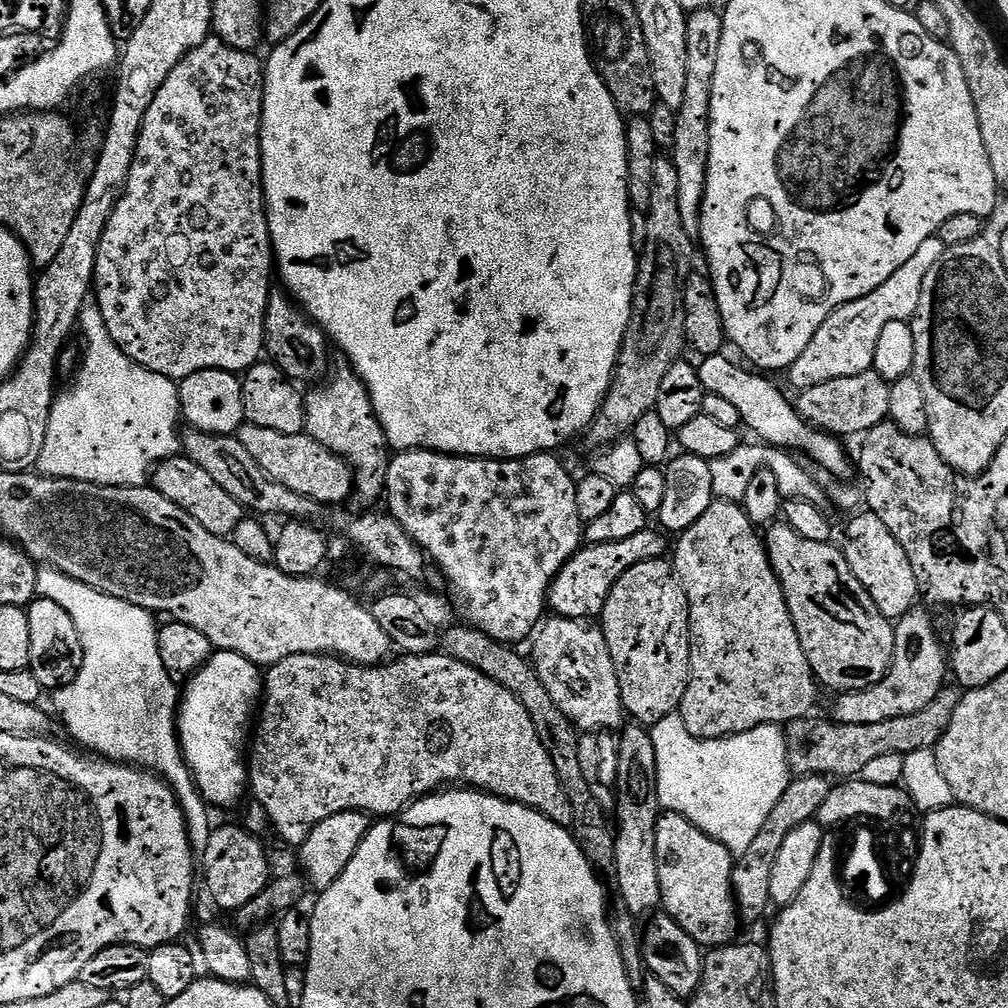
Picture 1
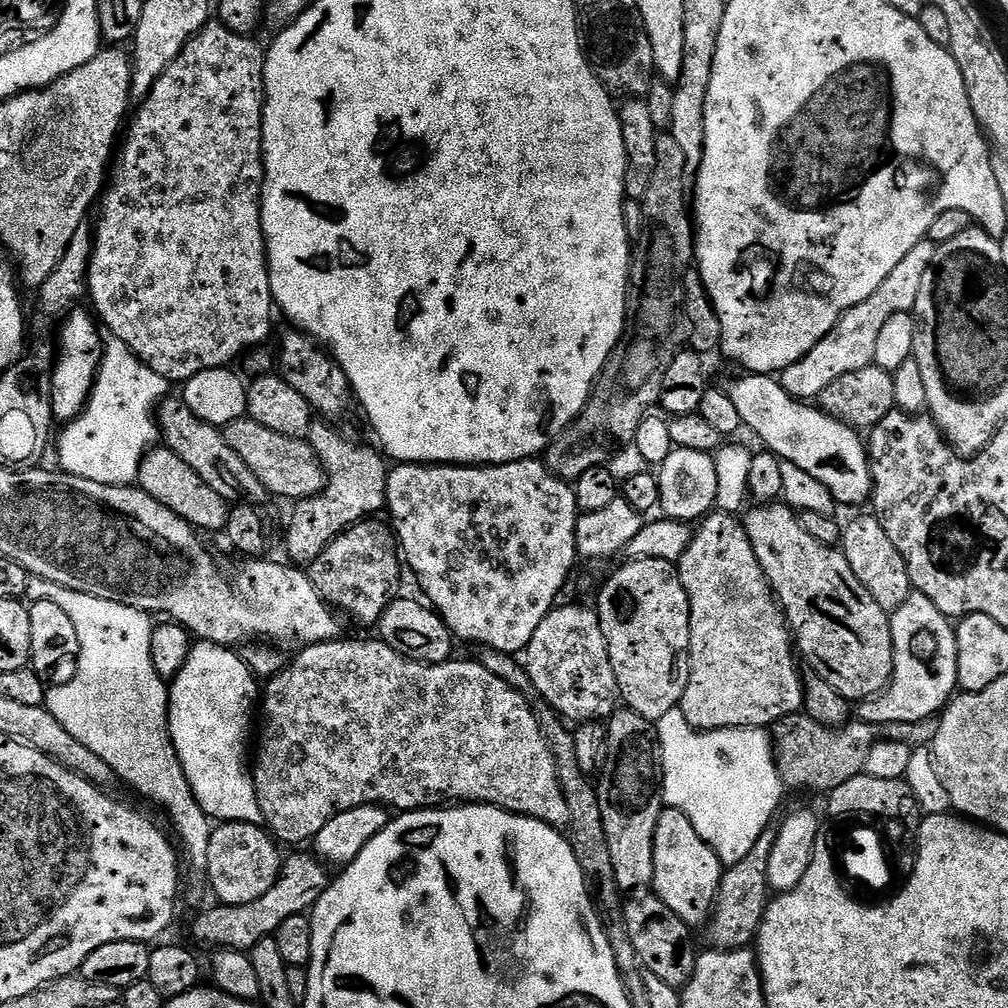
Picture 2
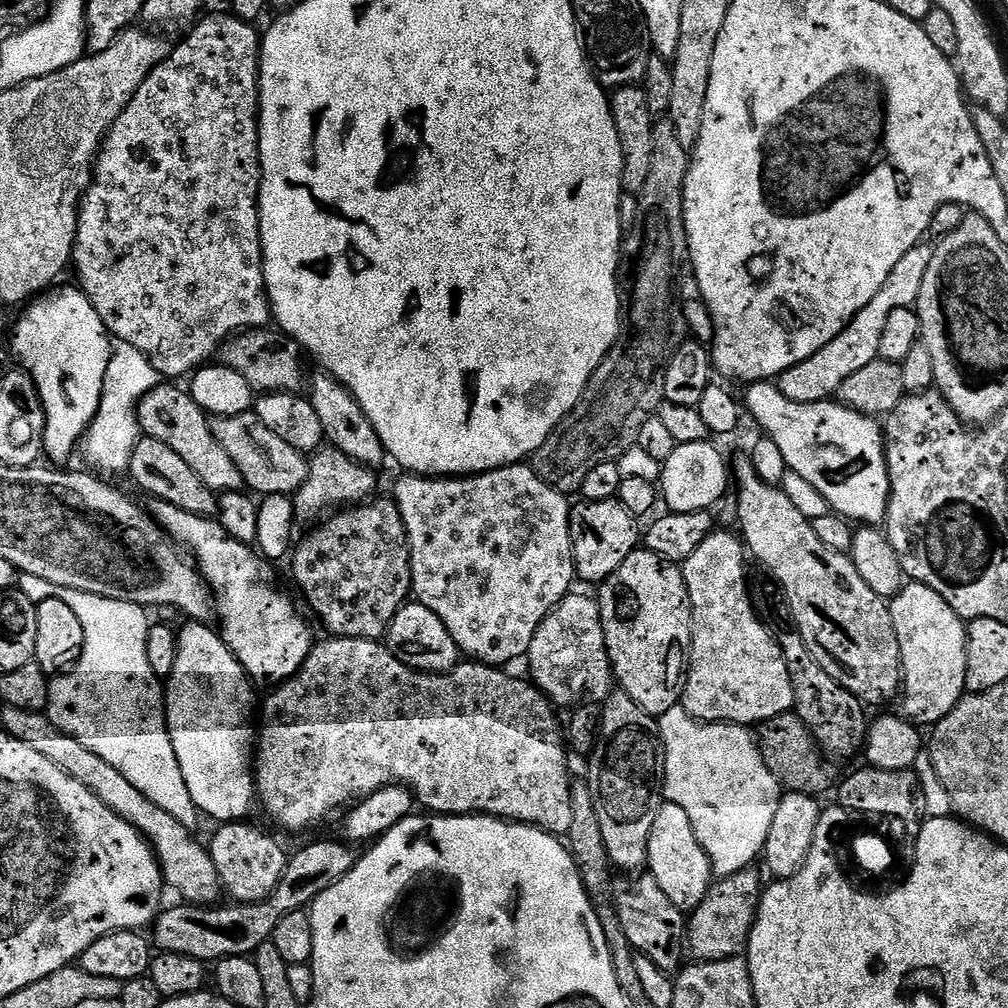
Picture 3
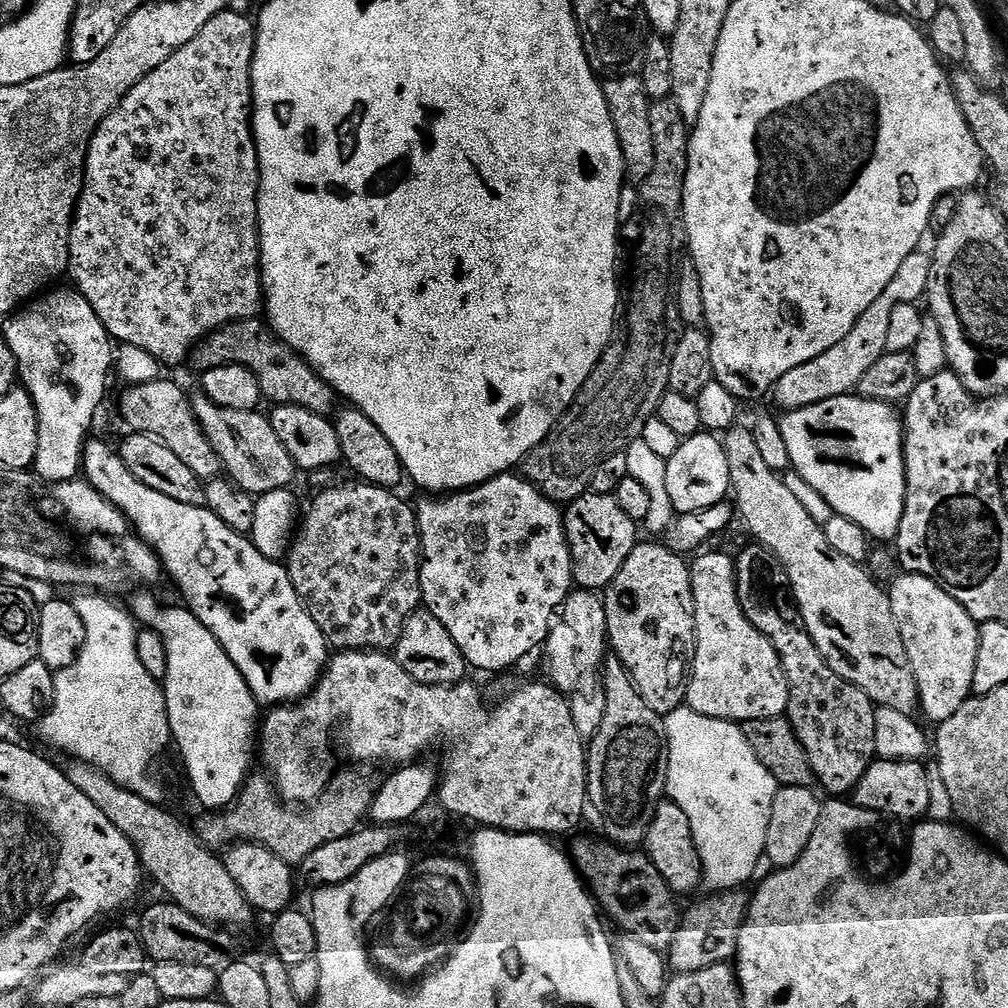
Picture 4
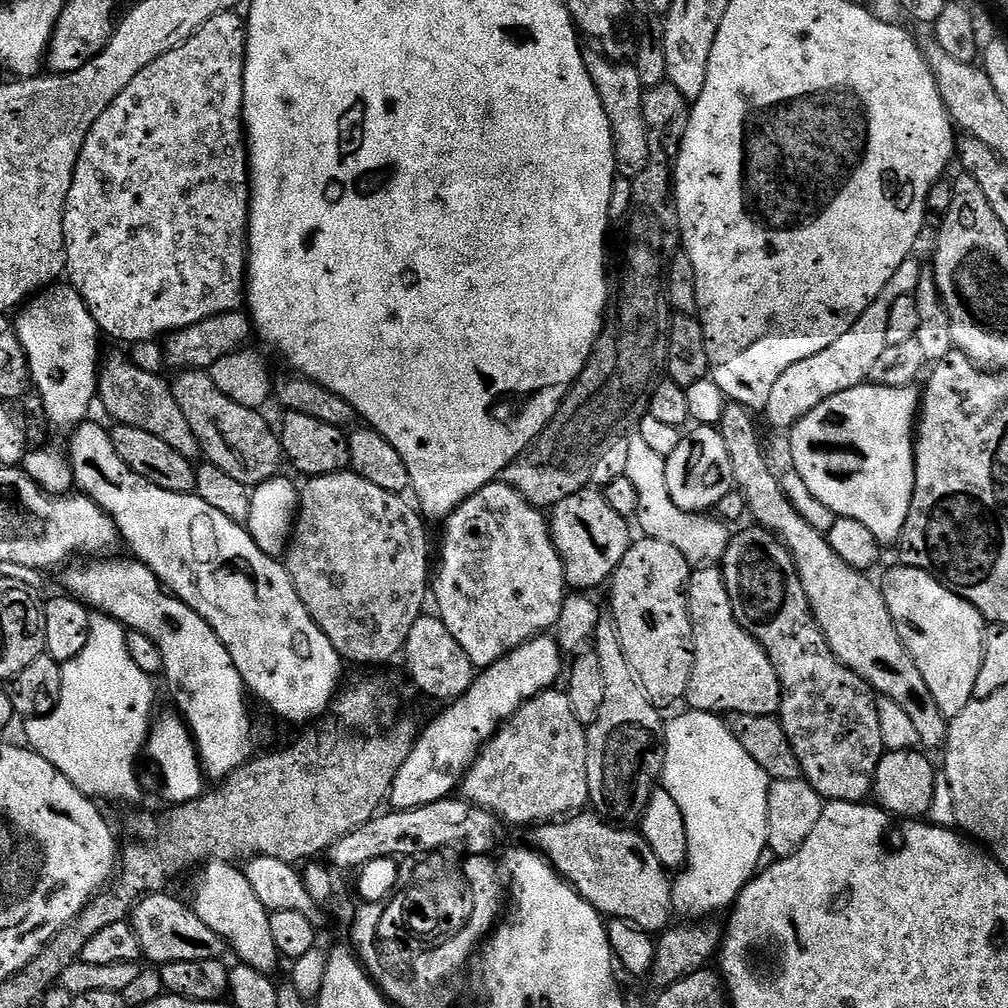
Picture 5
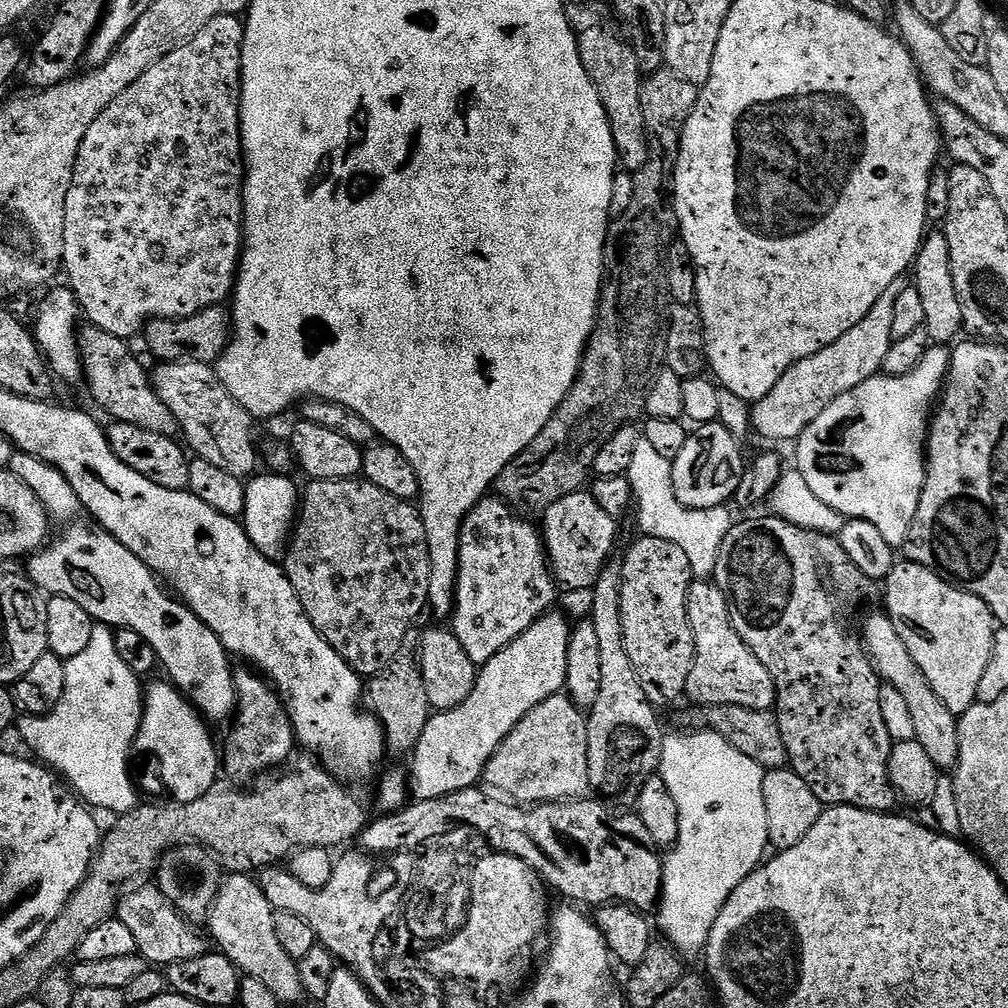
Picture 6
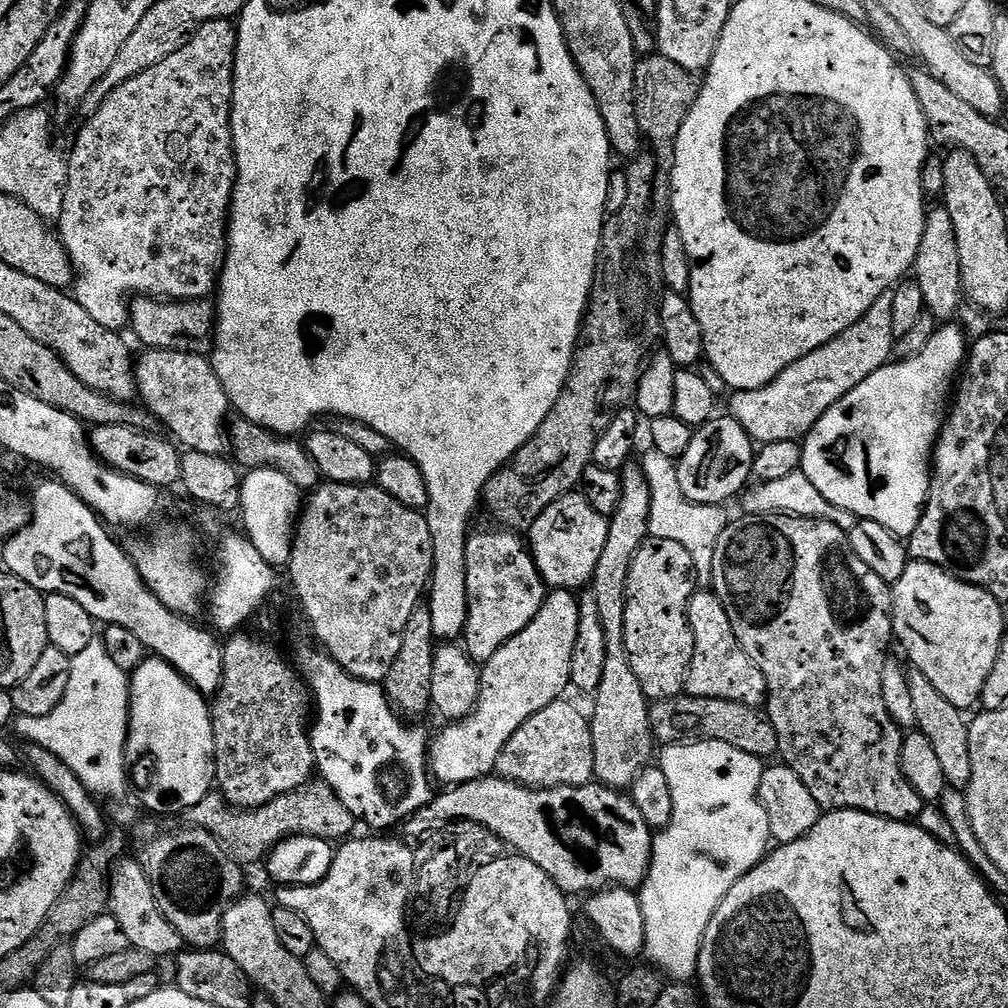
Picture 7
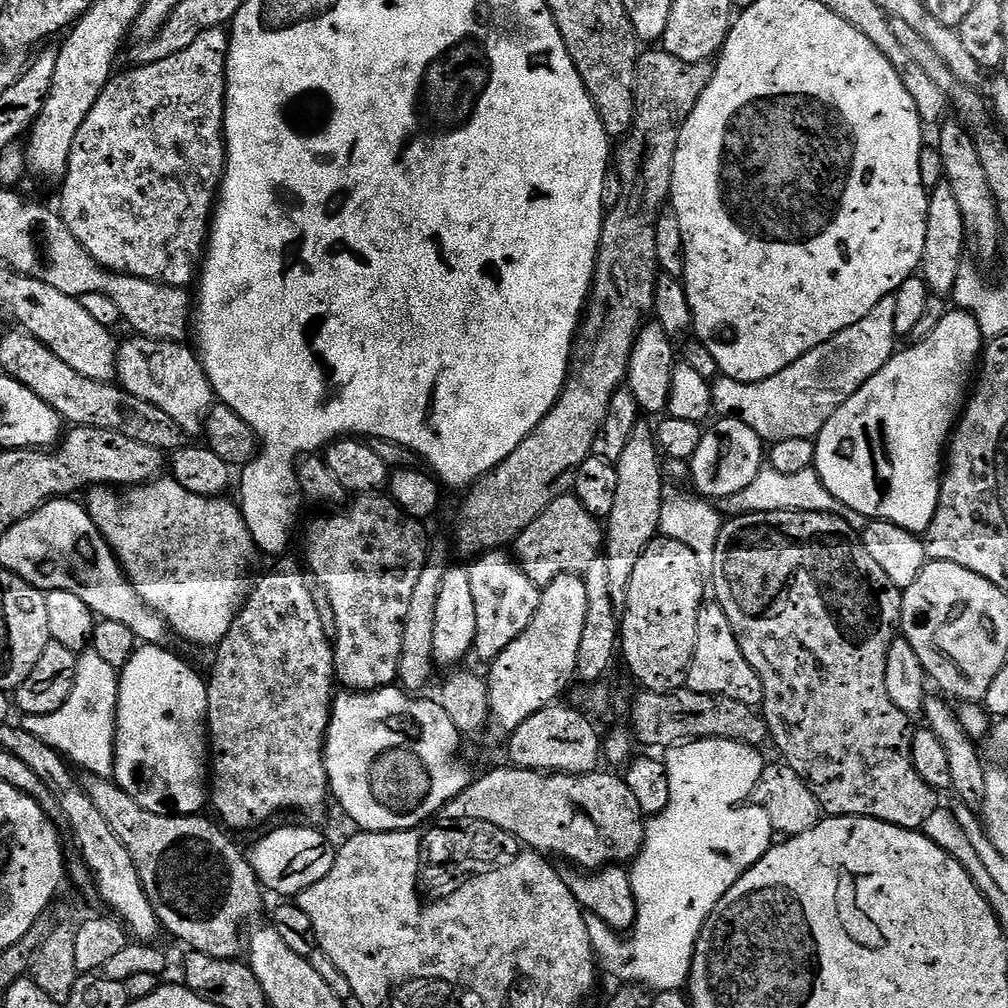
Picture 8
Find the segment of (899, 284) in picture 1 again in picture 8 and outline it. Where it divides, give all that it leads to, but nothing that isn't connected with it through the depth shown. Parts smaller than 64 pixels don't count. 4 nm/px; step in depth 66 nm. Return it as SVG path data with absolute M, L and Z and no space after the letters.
M887 296L882 298L882 302L878 302L878 306L874 306L874 310L870 310L870 314L866 314L866 318L862 318L862 322L854 322L854 326L847 327L840 334L836 334L834 338L830 338L822 346L818 346L814 350L810 350L802 358L798 358L797 362L786 366L786 370L782 370L778 374L774 374L770 378L766 378L757 384L735 380L729 376L721 375L720 381L715 381L712 384L712 407L721 417L735 418L746 422L746 426L750 426L750 430L754 430L754 434L758 434L760 439L767 442L769 445L777 444L778 442L786 442L790 438L806 438L812 440L819 436L822 426L826 426L826 422L830 422L830 418L837 410L841 408L852 397L860 387L863 386L870 378L874 378L874 374L878 374L878 370L882 370L882 366L886 366L886 362L894 355L898 348L898 337L894 330L894 298Z

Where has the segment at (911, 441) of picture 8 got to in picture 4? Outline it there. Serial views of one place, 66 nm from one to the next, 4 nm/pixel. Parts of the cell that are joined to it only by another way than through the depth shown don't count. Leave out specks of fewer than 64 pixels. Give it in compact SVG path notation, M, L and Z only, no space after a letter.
M849 394L818 402L814 406L785 411L778 423L782 442L790 450L790 465L822 498L826 498L833 513L862 526L873 541L895 541L906 506L906 466L904 465L904 426L902 416L893 405L867 400L859 394Z

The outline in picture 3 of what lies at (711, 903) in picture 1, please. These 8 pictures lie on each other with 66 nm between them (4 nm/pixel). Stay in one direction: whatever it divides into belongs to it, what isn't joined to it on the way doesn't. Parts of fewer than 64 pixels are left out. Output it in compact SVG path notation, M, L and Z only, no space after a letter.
M665 802L658 810L658 815L654 817L654 827L650 829L646 868L654 882L662 886L666 898L670 898L670 902L674 902L674 906L678 906L685 914L692 913L712 889L712 863L698 842L698 834L694 834L694 826L690 826L690 814L686 814L682 806Z

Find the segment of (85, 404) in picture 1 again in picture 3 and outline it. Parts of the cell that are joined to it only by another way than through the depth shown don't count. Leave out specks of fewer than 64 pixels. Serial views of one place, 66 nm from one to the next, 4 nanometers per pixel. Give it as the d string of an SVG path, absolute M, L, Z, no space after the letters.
M119 342L113 347L110 366L104 379L102 402L82 441L82 452L84 448L84 456L93 464L93 469L101 468L96 469L101 473L127 473L130 454L134 454L134 446L142 438L140 423L136 421L136 407L139 406L140 399L150 390L157 388L160 383L160 372L154 370L154 366L148 361L148 356L142 354L142 350L130 346L130 342Z

